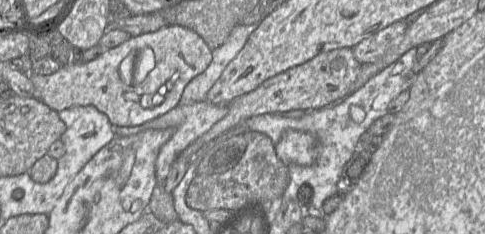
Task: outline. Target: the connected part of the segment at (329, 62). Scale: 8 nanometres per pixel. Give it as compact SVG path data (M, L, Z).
M338 48L326 51L301 65L292 67L265 80L255 90L235 98L228 104L227 115L179 154L171 165L163 183L164 189L171 193L176 188L190 164L198 158L200 149L250 117L293 110L318 110L343 100L352 93L352 88L361 66L362 64L356 60L352 48Z

